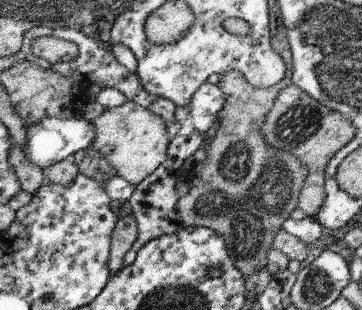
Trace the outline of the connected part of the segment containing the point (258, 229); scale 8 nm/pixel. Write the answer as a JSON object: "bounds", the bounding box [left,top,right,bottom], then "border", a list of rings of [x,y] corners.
{"bounds":[176,28,308,276],"border":[[[280,28],[278,33],[272,36],[271,42],[272,48],[282,56],[282,60],[286,64],[284,78],[274,86],[262,89],[253,87],[238,71],[230,71],[221,76],[222,79],[217,85],[224,93],[225,103],[224,108],[218,114],[220,126],[218,126],[214,138],[208,143],[208,154],[206,154],[204,162],[191,165],[186,169],[185,175],[190,182],[190,190],[176,203],[180,222],[184,226],[208,226],[210,230],[214,230],[216,234],[220,234],[221,238],[226,240],[228,254],[236,268],[244,276],[251,276],[266,268],[267,256],[274,244],[276,232],[282,228],[282,224],[298,207],[299,194],[308,175],[306,164],[302,164],[296,156],[292,156],[288,152],[268,146],[268,142],[264,142],[264,134],[260,134],[261,123],[266,120],[266,114],[270,112],[277,94],[292,83],[293,58],[285,28]]]}

